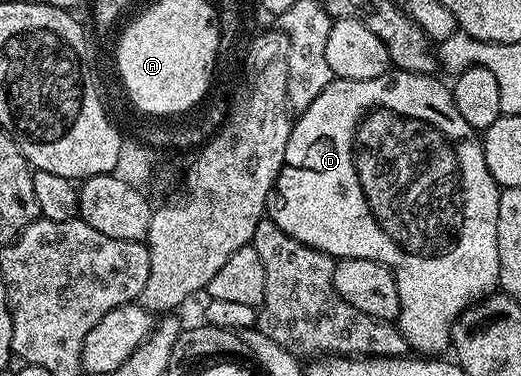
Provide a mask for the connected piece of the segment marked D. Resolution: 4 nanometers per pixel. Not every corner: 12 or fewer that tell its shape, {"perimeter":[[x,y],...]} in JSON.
{"perimeter":[[439,77],[334,79],[268,220],[393,272],[441,355],[498,288],[499,199]]}

